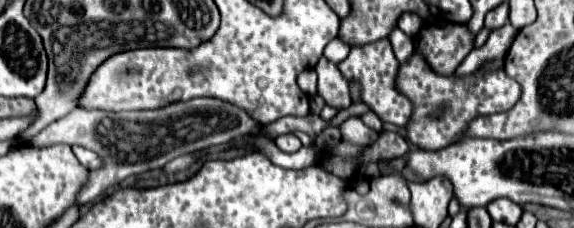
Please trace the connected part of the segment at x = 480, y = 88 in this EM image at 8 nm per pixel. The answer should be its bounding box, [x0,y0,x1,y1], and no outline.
[396,51,522,151]

